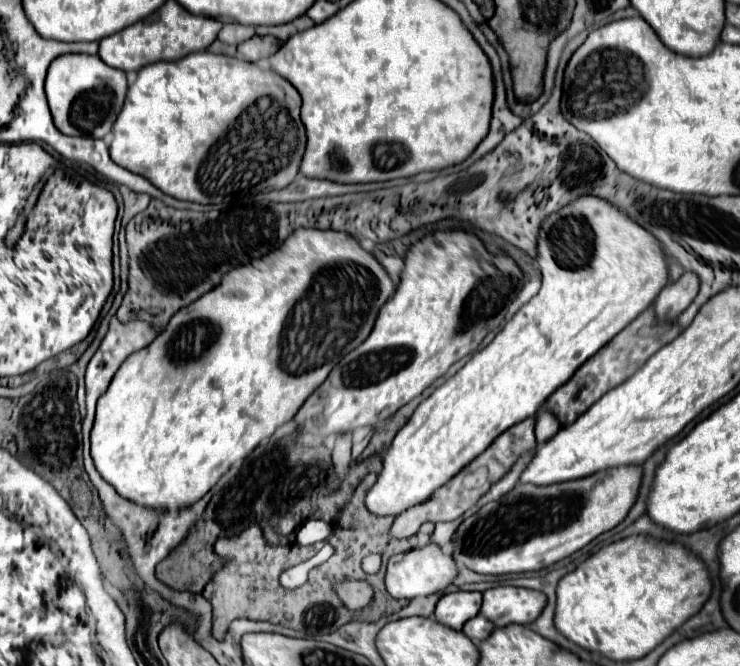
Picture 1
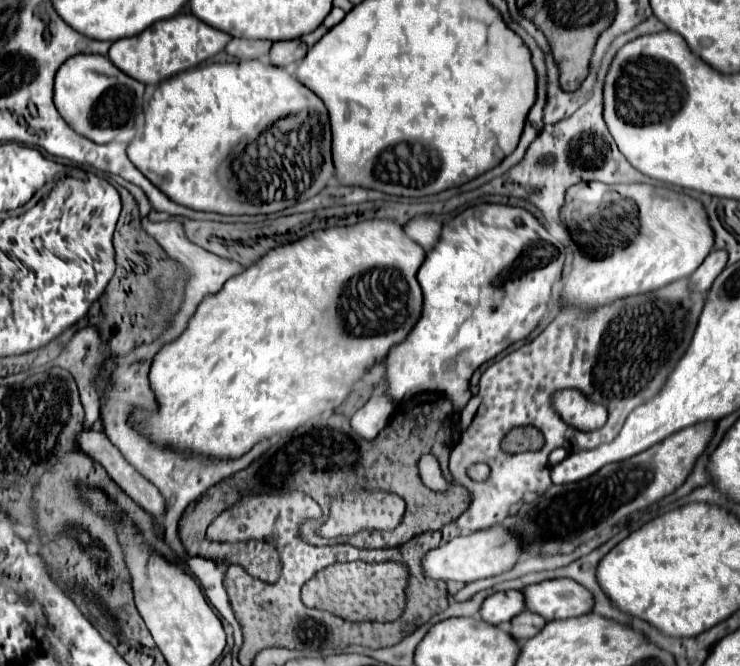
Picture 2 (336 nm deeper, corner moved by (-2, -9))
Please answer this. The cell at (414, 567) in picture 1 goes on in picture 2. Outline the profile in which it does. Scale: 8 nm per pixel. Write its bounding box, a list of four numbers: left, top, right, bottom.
[420,527,522,583]

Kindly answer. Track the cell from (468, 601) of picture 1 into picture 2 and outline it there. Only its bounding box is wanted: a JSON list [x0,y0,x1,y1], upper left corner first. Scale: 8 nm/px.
[480,591,524,625]

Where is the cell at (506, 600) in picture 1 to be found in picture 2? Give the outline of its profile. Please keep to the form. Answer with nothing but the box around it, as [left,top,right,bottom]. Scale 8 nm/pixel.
[522,579,592,621]

